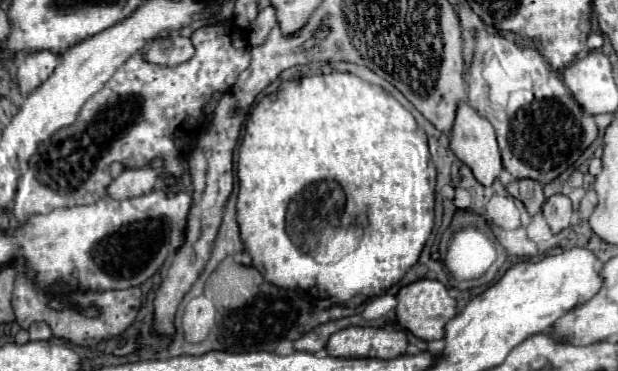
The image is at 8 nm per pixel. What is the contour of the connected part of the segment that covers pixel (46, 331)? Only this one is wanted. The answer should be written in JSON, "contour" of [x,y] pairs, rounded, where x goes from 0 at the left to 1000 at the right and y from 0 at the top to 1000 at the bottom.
{"contour":[[[53,871],[47,881],[47,903],[50,903],[50,919],[79,919],[86,908],[83,881],[76,871]]]}

